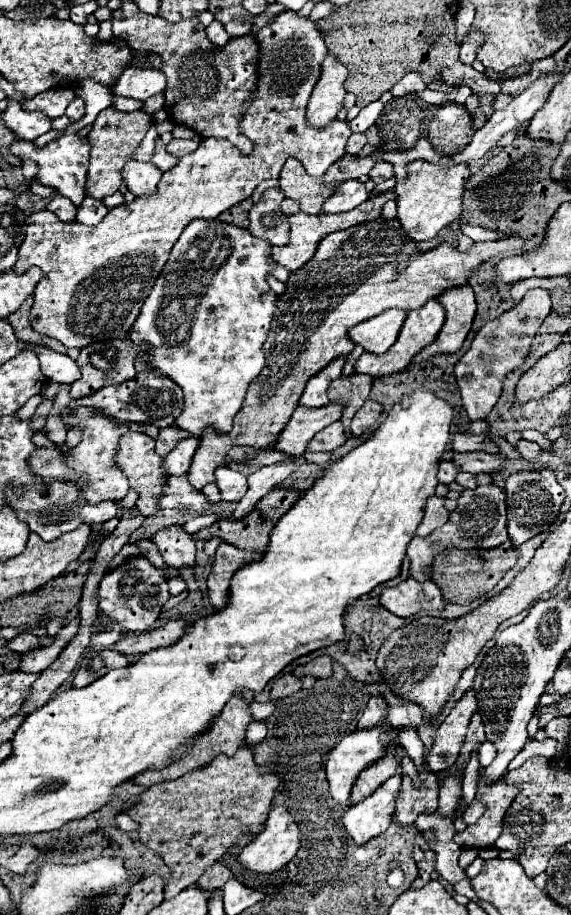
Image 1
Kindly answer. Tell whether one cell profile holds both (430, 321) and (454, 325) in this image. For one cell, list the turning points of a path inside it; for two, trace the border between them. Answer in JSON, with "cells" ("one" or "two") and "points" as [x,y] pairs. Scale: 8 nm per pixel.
{"cells":"two","points":[[412,363],[414,357],[420,354],[422,349],[425,349],[436,340],[436,335],[438,335],[444,324],[446,309],[437,300]]}

